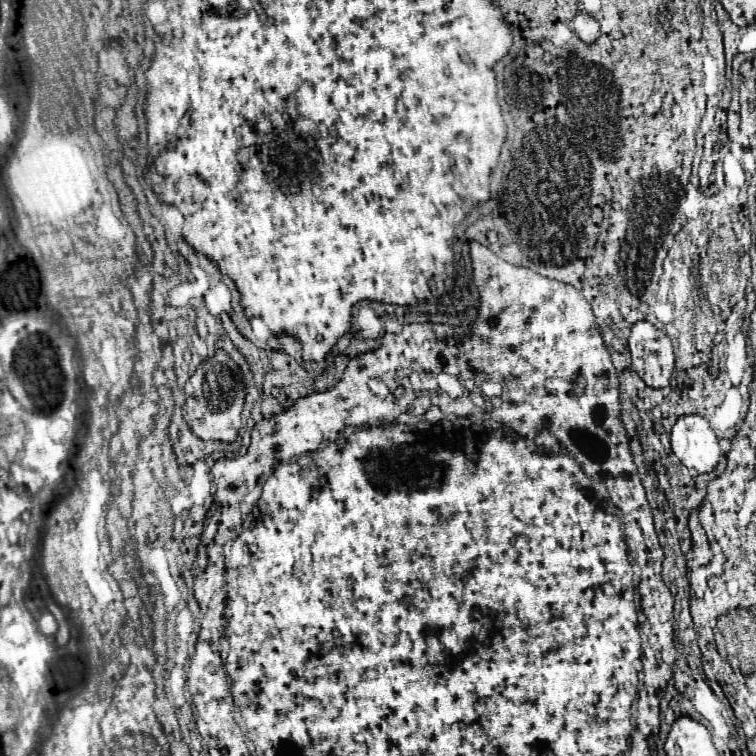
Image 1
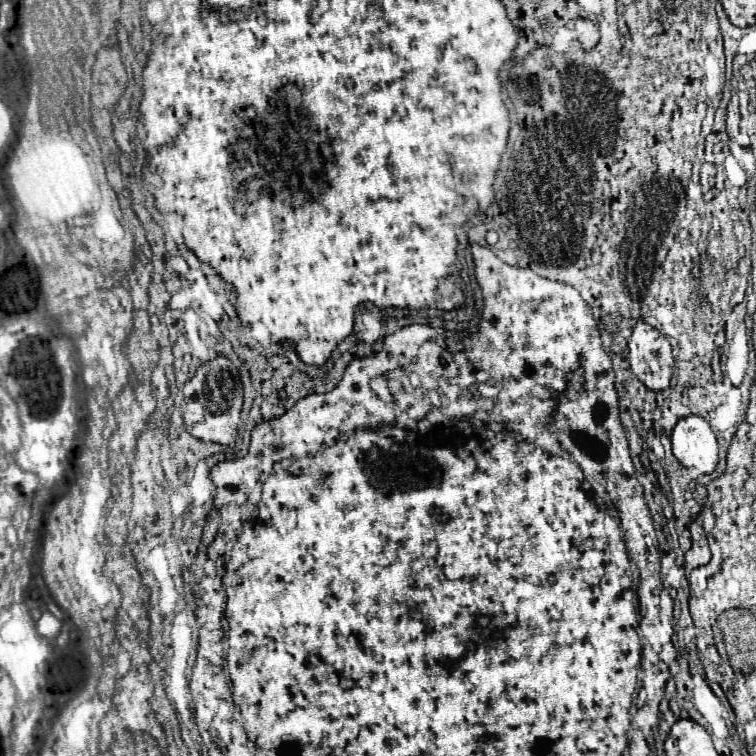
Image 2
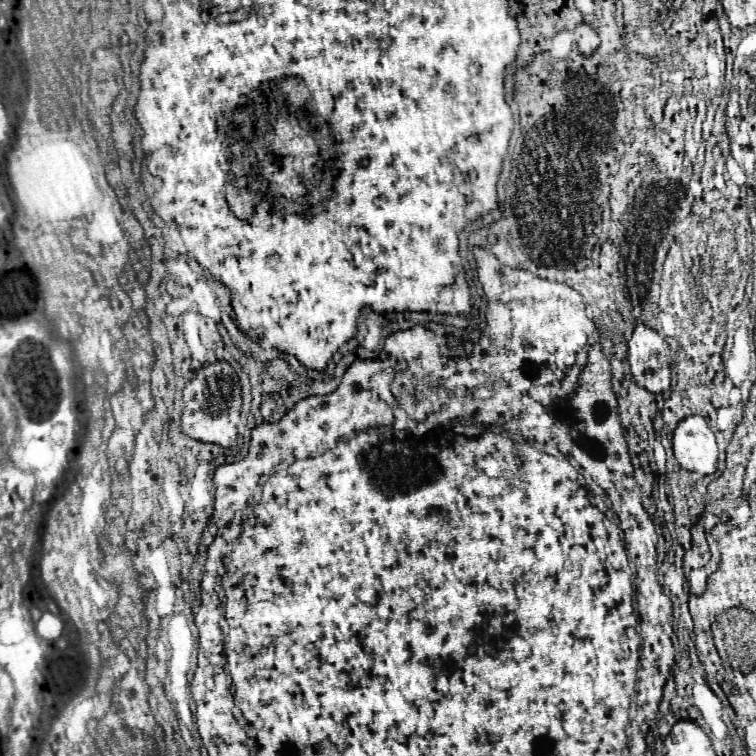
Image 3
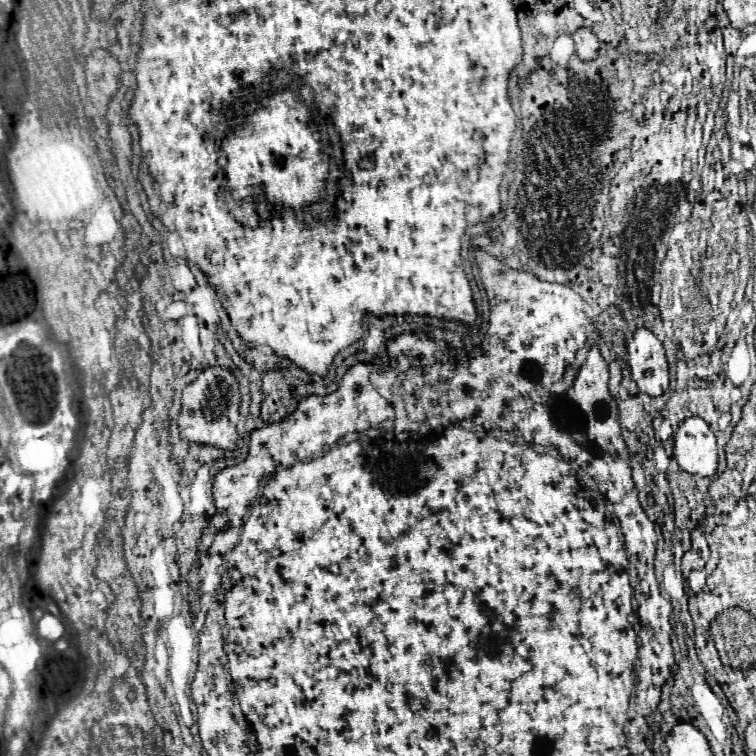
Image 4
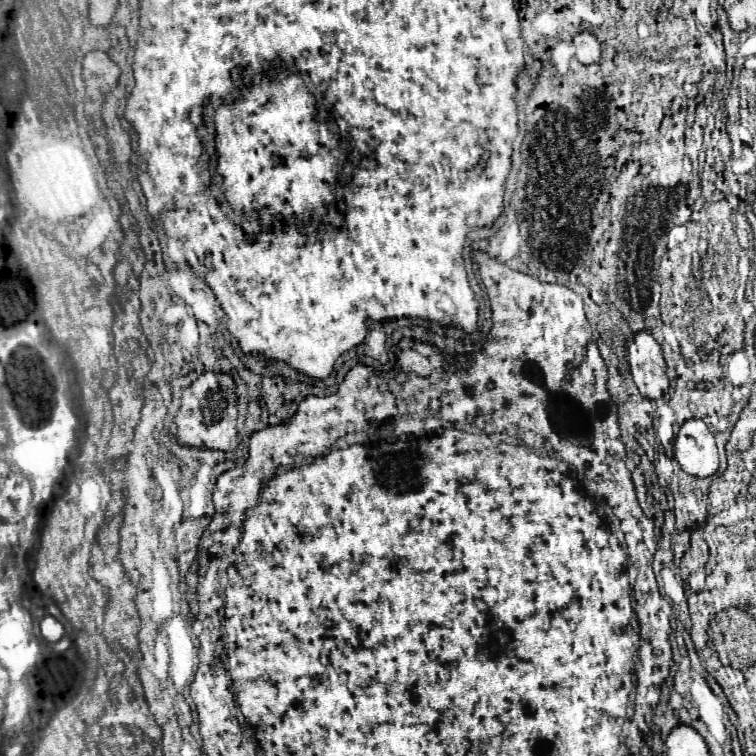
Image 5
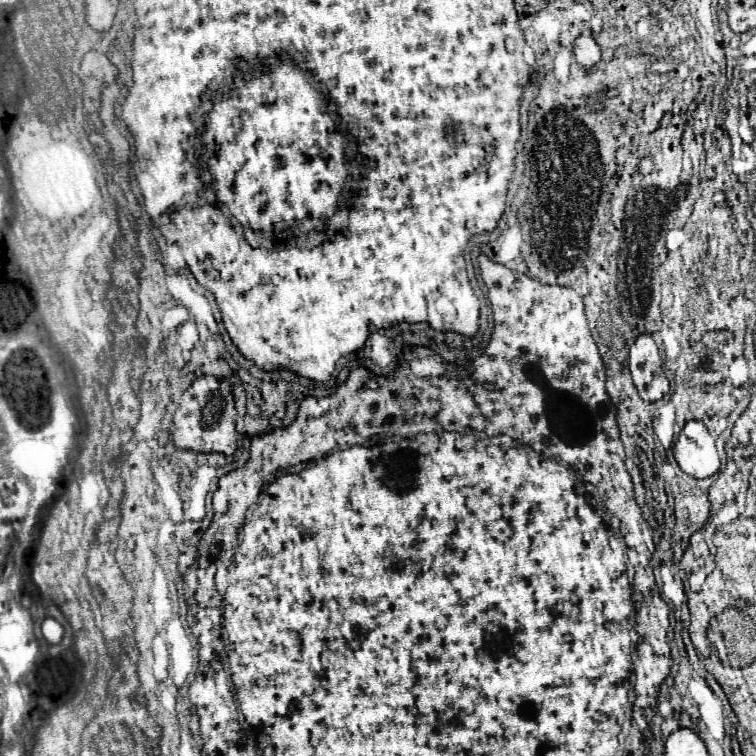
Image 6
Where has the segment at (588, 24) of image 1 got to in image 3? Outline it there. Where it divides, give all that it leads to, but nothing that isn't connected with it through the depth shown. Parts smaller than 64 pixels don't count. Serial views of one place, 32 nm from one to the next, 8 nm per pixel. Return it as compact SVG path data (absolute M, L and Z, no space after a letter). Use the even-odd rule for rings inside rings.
M588 24L576 26L576 30L574 30L574 40L576 40L578 50L580 50L582 56L592 56L594 50L598 48L598 44L600 44L600 38L598 38L596 30L594 30L592 26L588 26Z

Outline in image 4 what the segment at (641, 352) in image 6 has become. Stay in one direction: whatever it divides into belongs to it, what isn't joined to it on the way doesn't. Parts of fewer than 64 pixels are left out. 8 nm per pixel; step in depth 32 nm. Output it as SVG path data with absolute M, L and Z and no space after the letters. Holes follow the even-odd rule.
M646 328L634 332L628 344L628 364L640 392L658 398L668 392L668 362L662 342Z

